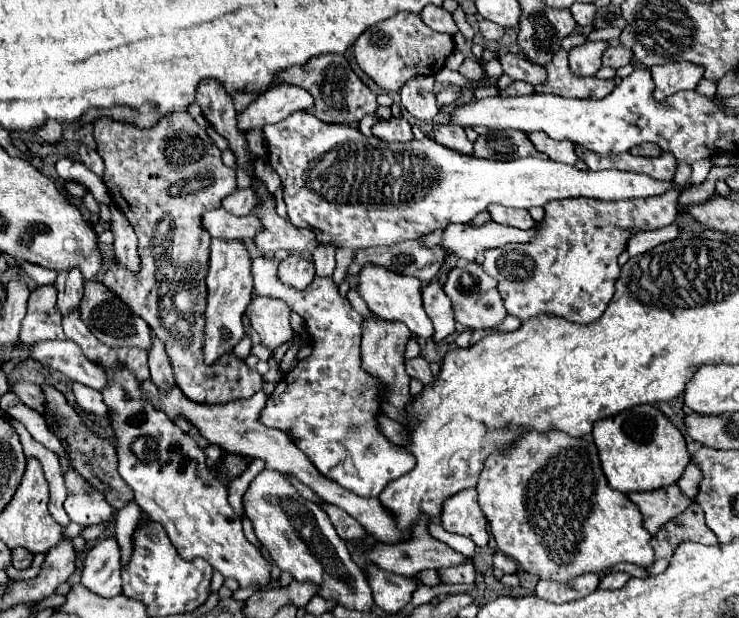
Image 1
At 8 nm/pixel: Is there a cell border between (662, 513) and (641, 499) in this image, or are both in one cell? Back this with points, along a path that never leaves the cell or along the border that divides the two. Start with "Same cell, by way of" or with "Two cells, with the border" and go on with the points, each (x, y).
Same cell, by way of (651, 509)

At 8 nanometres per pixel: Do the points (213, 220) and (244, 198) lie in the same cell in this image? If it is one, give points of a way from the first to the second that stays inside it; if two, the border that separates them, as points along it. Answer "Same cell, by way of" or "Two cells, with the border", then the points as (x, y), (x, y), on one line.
Two cells, with the border (221, 208), (225, 209), (228, 213), (231, 213), (235, 216), (246, 216), (252, 212)

